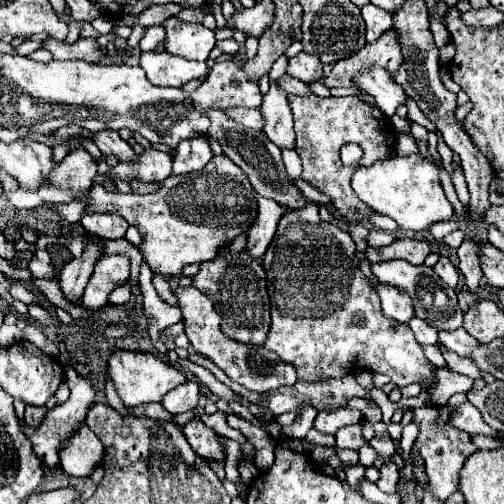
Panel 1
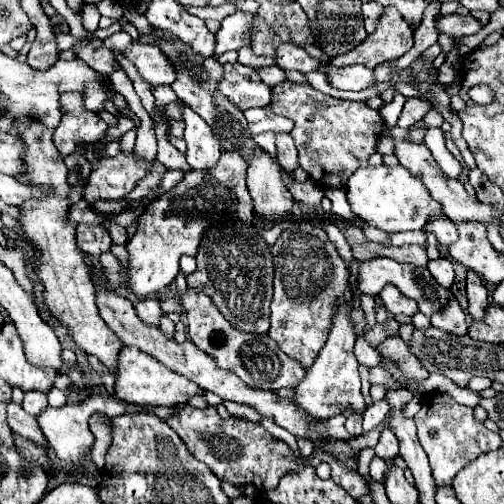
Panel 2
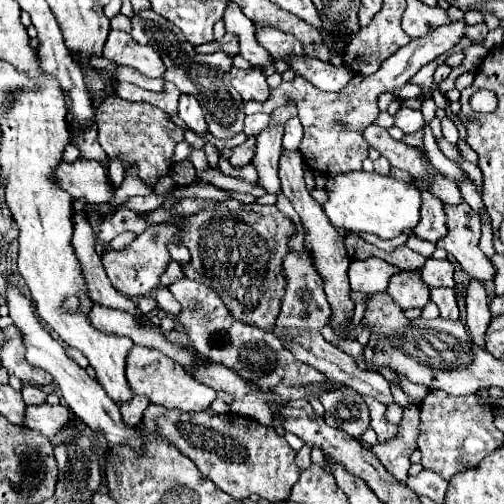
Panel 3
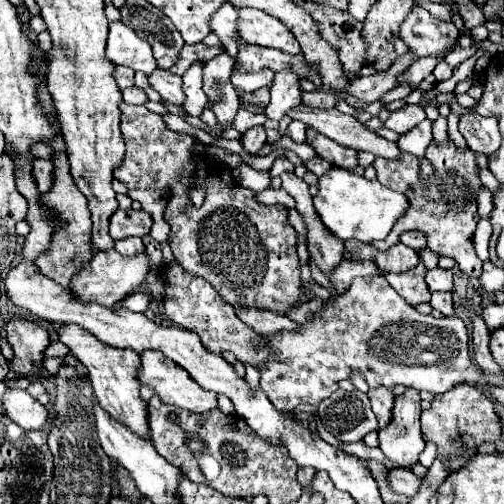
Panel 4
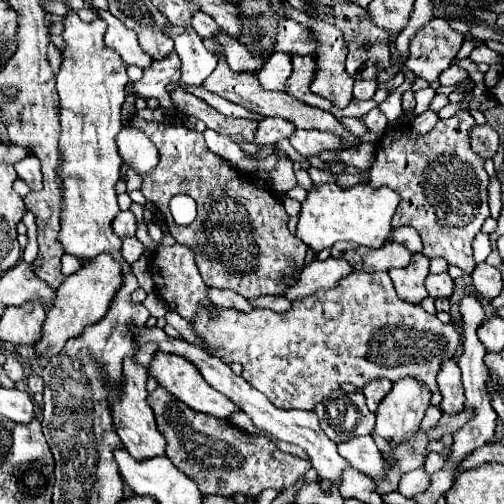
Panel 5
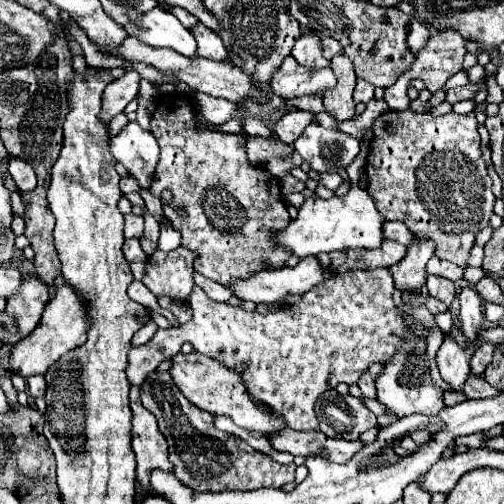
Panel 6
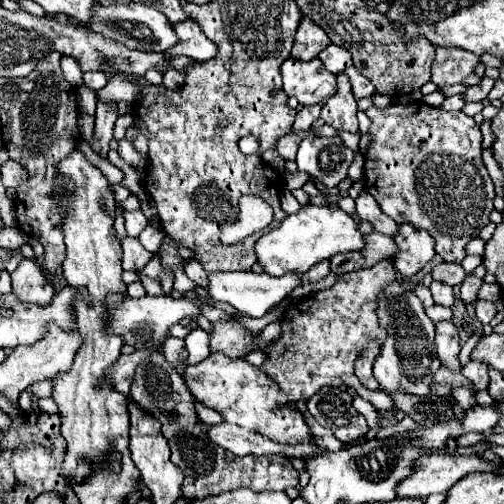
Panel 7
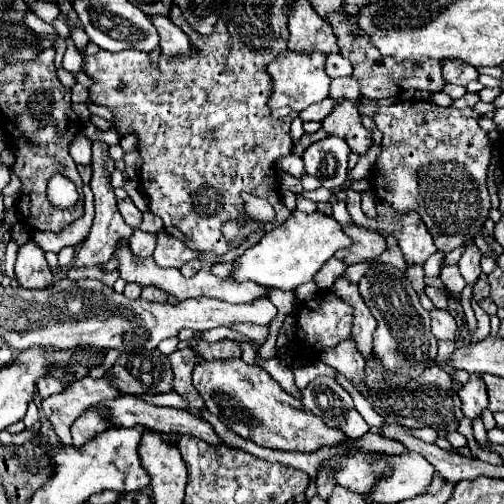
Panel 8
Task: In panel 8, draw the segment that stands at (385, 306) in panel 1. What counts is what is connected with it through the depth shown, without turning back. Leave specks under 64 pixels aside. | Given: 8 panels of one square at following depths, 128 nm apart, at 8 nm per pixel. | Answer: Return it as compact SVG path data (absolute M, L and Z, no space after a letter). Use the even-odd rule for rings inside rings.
M346 190L346 210L354 224L392 234L408 264L424 264L426 258L436 252L432 234L424 228L424 222L416 212L396 212L394 208L388 208L388 204L376 202L376 218L366 218L358 210L358 196L360 194L354 190Z

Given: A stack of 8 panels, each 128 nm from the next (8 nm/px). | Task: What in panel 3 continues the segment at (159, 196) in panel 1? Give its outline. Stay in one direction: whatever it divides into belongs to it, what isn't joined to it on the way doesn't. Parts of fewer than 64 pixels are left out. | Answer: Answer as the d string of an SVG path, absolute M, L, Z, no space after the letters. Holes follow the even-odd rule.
M250 136L244 144L240 144L240 146L236 146L236 148L232 150L230 162L232 162L234 166L244 166L244 164L248 164L248 162L252 160L254 152L256 152L256 136ZM154 224L144 234L136 236L136 240L130 246L126 246L122 252L102 254L102 264L112 286L130 298L150 294L160 284L160 276L166 270L166 264L170 262L170 254L166 250L168 240L176 240L176 242L180 240L178 228L170 224Z

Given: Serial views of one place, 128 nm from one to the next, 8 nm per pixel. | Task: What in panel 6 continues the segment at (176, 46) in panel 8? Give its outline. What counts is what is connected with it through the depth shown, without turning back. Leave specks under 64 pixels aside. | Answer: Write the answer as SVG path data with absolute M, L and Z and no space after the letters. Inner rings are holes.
M196 24L196 28L192 28L192 32L198 42L198 56L212 58L212 60L226 60L228 58L226 46L218 38L218 34L204 28L204 24Z

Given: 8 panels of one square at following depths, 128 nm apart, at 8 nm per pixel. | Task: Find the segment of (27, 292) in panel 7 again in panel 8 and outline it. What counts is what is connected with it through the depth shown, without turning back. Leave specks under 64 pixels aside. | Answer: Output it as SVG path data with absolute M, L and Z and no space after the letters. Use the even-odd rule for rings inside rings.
M28 240L18 248L16 278L24 288L46 288L52 282L52 272L44 258L44 250L34 240Z

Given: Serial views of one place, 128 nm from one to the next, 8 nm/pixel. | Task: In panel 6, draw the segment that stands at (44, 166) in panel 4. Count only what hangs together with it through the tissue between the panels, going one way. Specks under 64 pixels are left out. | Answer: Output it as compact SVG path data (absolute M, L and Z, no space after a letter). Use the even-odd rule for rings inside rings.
M12 158L8 162L8 172L20 192L28 192L28 190L36 188L36 174L28 162L24 162L20 158Z

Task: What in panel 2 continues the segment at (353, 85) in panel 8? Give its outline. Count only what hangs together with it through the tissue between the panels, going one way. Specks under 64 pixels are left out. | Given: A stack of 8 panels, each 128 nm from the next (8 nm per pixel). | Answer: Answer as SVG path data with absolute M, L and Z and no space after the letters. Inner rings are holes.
M452 14L452 16L438 16L436 18L436 32L446 34L450 38L462 38L462 36L476 34L480 28L482 26L474 16ZM388 61L374 68L374 78L376 82L390 81L394 70L394 62ZM282 82L272 88L272 112L294 120L292 140L298 148L300 166L322 188L344 188L346 178L358 168L366 166L374 154L374 146L384 128L384 120L378 110L366 106L366 102L342 100L316 92L308 82Z

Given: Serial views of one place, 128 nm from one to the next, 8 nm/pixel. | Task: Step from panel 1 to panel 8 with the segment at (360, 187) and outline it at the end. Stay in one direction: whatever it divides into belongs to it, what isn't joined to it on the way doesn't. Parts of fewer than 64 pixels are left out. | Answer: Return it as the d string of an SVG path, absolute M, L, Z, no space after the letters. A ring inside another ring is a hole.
M294 210L282 226L270 230L260 244L248 248L234 260L234 270L226 280L254 282L264 288L294 290L300 284L310 282L338 248L346 248L350 244L352 240L342 232L342 226L332 216L324 216L318 212L304 214Z

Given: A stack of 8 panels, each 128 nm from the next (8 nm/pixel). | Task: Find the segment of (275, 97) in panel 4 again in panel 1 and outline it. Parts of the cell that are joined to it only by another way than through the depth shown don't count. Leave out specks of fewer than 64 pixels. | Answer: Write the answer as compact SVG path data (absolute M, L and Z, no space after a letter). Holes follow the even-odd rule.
M256 194L256 200L258 200L258 216L256 216L256 222L250 228L246 250L254 258L262 258L268 244L272 242L272 236L276 232L276 226L280 222L280 218L284 216L284 212L288 208L284 208L282 204L270 200L270 198L264 198L260 194Z

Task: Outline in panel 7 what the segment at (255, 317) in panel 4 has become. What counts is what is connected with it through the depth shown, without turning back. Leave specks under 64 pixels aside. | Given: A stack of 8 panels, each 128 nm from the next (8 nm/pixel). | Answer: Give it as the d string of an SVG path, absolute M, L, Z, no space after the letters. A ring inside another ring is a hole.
M188 260L188 264L184 266L184 272L188 274L190 280L194 280L202 288L208 284L208 274L204 272L204 268L202 268L202 264L198 260Z

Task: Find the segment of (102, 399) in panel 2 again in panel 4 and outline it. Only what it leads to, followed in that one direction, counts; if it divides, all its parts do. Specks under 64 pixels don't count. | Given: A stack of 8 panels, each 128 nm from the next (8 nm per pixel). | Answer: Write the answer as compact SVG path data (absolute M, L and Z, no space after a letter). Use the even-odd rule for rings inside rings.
M8 388L8 396L4 396L4 410L6 416L26 432L42 430L48 420L48 410L26 390L18 388Z

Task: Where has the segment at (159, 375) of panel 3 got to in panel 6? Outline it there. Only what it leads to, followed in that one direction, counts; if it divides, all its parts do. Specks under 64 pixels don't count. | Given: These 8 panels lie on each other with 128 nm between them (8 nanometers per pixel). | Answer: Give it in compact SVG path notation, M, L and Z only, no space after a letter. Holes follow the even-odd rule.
M180 352L172 356L172 362L174 362L170 368L172 380L176 382L180 392L200 410L206 410L214 416L230 416L240 428L254 430L260 434L276 434L288 428L288 424L282 418L274 416L272 408L268 408L266 404L252 402L252 396L242 376L234 368L224 368L224 364L218 364L218 360L212 360L210 356L200 356L198 352L190 354Z

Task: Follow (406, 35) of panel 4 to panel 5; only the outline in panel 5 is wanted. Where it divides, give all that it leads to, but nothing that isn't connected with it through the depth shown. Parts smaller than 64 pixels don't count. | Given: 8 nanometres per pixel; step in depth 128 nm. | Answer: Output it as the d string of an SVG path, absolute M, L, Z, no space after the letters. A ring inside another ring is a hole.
M434 18L414 34L406 68L432 84L444 70L450 68L462 46L462 40L464 34L452 30L446 20Z

